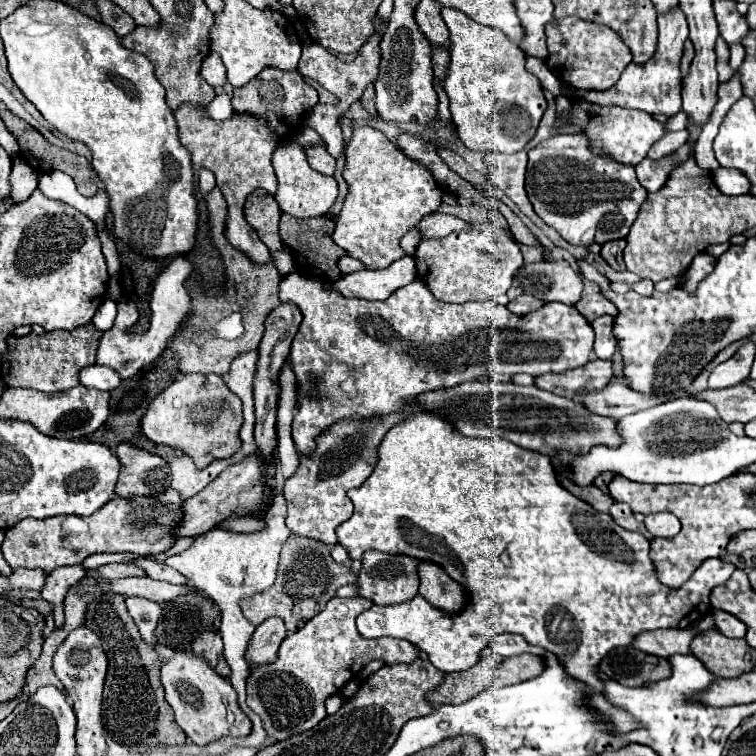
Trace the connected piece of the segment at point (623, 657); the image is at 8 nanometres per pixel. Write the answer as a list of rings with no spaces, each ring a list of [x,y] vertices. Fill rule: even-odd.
[[[634,646],[612,650],[600,664],[600,672],[622,686],[646,686],[670,678],[672,666],[666,658],[650,656]]]

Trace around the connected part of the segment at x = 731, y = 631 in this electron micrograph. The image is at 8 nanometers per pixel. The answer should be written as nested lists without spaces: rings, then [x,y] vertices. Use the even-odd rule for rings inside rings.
[[[714,610],[714,620],[716,620],[716,628],[728,636],[728,638],[744,638],[748,626],[744,622],[740,622],[738,618],[734,618],[728,612],[722,610]]]

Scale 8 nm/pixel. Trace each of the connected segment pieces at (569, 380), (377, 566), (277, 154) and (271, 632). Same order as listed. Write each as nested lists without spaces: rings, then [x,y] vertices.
[[[592,360],[582,368],[574,368],[564,374],[542,374],[534,380],[536,380],[536,386],[542,390],[572,398],[574,402],[578,402],[580,392],[584,388],[588,388],[588,390],[602,388],[610,382],[612,376],[614,376],[614,372],[612,372],[610,360]]]
[[[368,550],[362,556],[362,568],[356,580],[356,592],[362,598],[370,598],[378,606],[402,604],[418,594],[418,574],[416,574],[416,558],[410,556],[392,556],[376,550]]]
[[[284,142],[280,144],[272,154],[272,164],[278,178],[278,190],[274,194],[274,200],[278,202],[280,210],[294,216],[294,218],[314,218],[326,214],[336,196],[338,196],[338,184],[332,176],[318,174],[310,168],[310,164],[304,158],[304,148],[296,142]]]
[[[278,616],[266,618],[256,628],[254,638],[250,640],[250,650],[248,650],[248,656],[246,656],[250,666],[274,662],[274,658],[278,654],[278,646],[284,638],[286,638],[286,628],[284,628],[282,618],[278,618]]]

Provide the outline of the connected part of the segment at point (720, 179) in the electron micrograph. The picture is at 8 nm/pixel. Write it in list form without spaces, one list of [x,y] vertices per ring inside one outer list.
[[[718,168],[714,174],[714,182],[722,194],[730,194],[730,196],[746,194],[750,188],[750,182],[746,182],[746,178],[742,178],[742,174],[738,174],[738,170]]]

